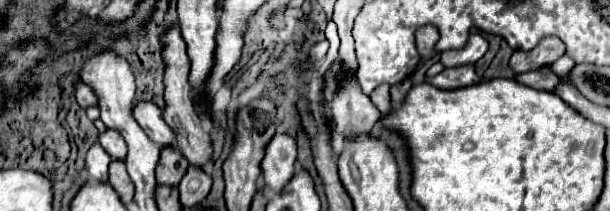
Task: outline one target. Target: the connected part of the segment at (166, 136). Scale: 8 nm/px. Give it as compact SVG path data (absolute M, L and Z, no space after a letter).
M136 102L132 108L134 120L142 126L142 130L148 134L148 138L160 146L172 146L174 144L174 132L166 126L162 112L152 102Z

